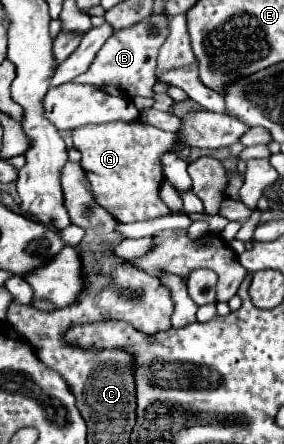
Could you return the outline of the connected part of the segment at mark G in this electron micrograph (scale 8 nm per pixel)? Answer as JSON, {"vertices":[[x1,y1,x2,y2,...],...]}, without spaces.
{"vertices":[[144,120,110,122,98,126,82,126,72,130,74,148,82,154,82,168,92,188,94,200,106,208,118,222,150,220,172,214,158,198,160,182,164,180,160,156,174,146,174,134,158,130]]}

